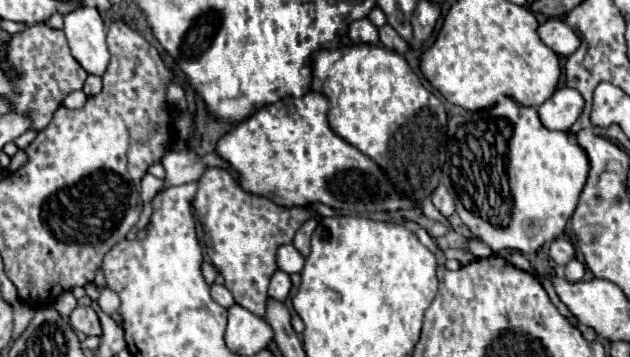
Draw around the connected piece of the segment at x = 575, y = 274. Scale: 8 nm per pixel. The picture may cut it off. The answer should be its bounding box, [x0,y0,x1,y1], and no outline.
[566,259,584,283]

